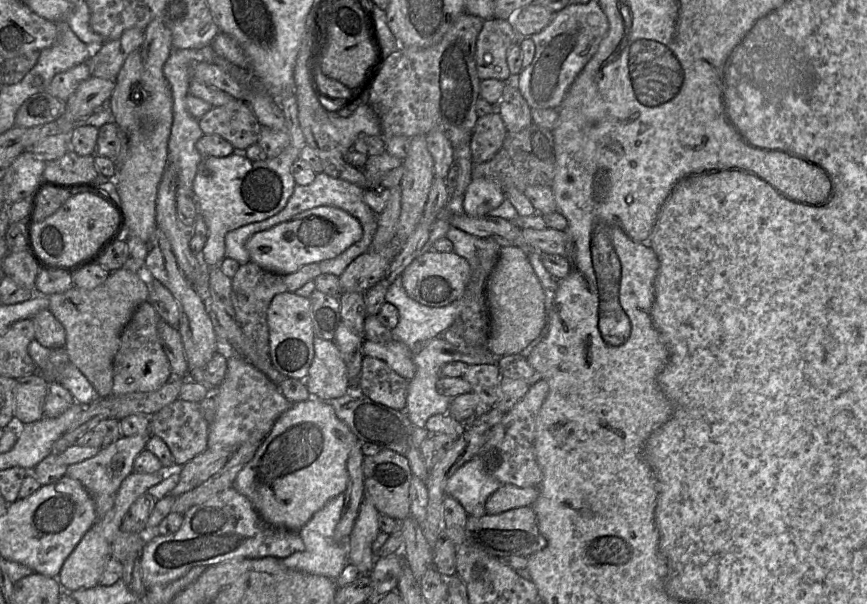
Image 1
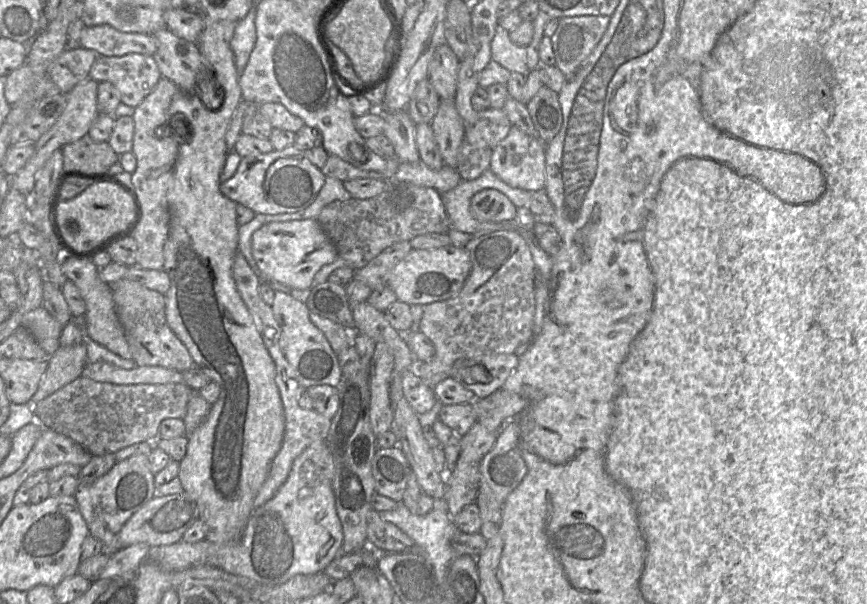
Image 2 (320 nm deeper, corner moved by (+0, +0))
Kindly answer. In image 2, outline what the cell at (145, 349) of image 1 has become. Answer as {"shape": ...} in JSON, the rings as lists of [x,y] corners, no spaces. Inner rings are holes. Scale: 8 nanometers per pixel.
{"shape":[[[126,278],[109,285],[118,319],[123,327],[132,359],[137,366],[160,366],[181,373],[194,366],[186,346],[166,321],[166,301],[163,294]]]}

